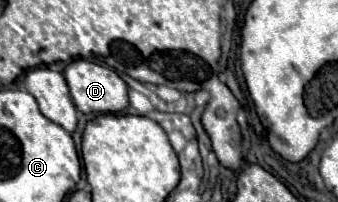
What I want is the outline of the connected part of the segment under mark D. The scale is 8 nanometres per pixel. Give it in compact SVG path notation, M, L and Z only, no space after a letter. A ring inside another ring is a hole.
M73 60L67 64L67 68L63 70L63 76L67 80L69 92L71 92L71 100L75 104L75 108L83 114L91 114L91 112L121 112L123 108L129 106L129 98L127 98L127 84L111 70L99 64L93 64L89 60Z

